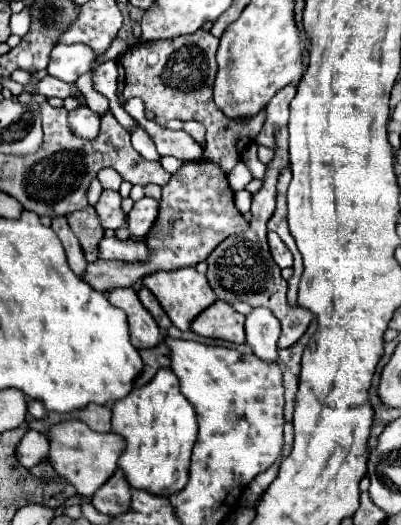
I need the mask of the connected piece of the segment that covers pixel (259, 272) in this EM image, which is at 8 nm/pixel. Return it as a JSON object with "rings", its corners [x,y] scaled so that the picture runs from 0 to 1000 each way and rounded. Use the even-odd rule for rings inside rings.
{"rings":[[[696,248],[686,251],[686,263],[696,267],[696,282],[686,290],[686,301],[681,309],[671,309],[671,324],[656,339],[656,358],[631,370],[623,404],[628,410],[621,434],[608,442],[603,450],[576,450],[576,453],[561,453],[516,491],[516,533],[521,533],[521,545],[531,549],[531,556],[541,560],[546,571],[556,571],[556,552],[566,556],[566,564],[576,564],[576,571],[561,571],[561,575],[581,575],[586,568],[626,579],[626,583],[661,583],[671,587],[701,613],[701,644],[696,644],[696,663],[716,663],[716,659],[731,659],[751,640],[756,632],[766,629],[771,613],[781,610],[781,598],[771,590],[756,590],[756,587],[726,587],[716,583],[716,568],[711,568],[711,556],[716,556],[716,537],[701,530],[701,510],[681,514],[676,518],[676,503],[686,503],[676,495],[676,482],[666,457],[666,423],[681,410],[688,394],[688,352],[691,335],[696,328],[721,316],[721,293],[716,293],[716,248]]]}

